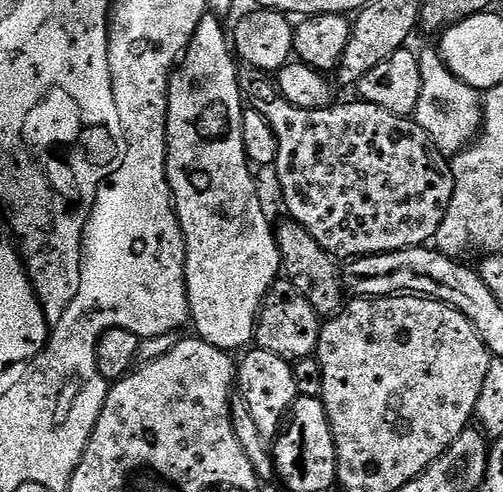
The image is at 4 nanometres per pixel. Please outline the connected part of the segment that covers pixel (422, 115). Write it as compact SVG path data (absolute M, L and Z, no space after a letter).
M438 47L418 49L417 55L421 66L421 97L413 119L433 138L434 145L443 156L453 158L474 143L475 137L479 135L483 125L482 95L478 89L469 87L449 71Z

